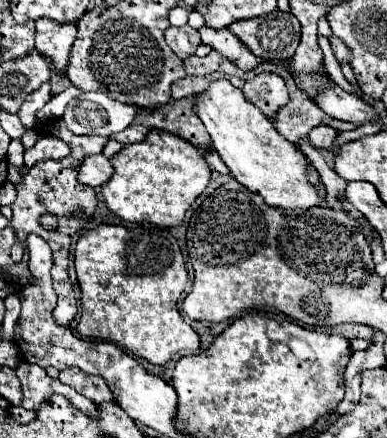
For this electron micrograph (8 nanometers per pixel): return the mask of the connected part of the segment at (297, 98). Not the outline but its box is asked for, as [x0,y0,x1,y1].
[274,72,358,142]

